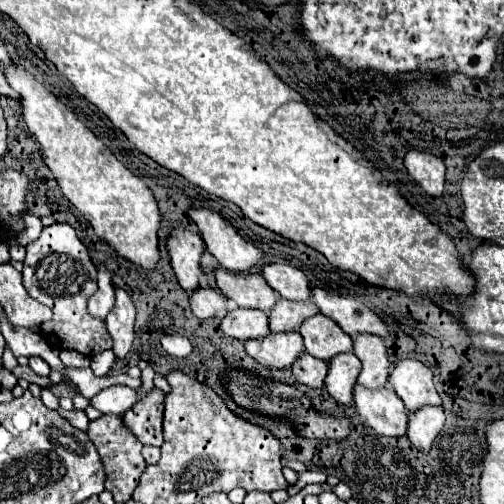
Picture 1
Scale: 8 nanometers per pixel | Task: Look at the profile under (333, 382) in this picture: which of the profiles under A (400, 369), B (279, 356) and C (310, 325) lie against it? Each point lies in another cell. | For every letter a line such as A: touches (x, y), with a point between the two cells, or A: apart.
A: apart
B: apart
C: touches (339, 353)

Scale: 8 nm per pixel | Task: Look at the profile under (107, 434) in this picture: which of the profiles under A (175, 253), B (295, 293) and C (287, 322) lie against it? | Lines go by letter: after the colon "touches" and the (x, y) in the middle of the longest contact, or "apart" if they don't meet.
A: apart
B: apart
C: apart

